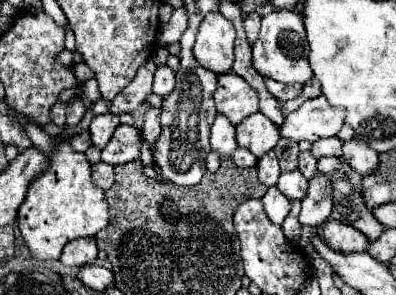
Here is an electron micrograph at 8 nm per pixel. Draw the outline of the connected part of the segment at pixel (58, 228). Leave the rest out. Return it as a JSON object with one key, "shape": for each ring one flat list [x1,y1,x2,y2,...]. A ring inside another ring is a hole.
{"shape":[[24,124,23,127,33,146,51,158,51,166,31,182,27,198,17,210,17,224,33,258,59,260,67,242,75,238,91,238,109,226,109,204,105,192,91,182,91,164,85,154,75,152,70,141,57,141,34,124]]}

